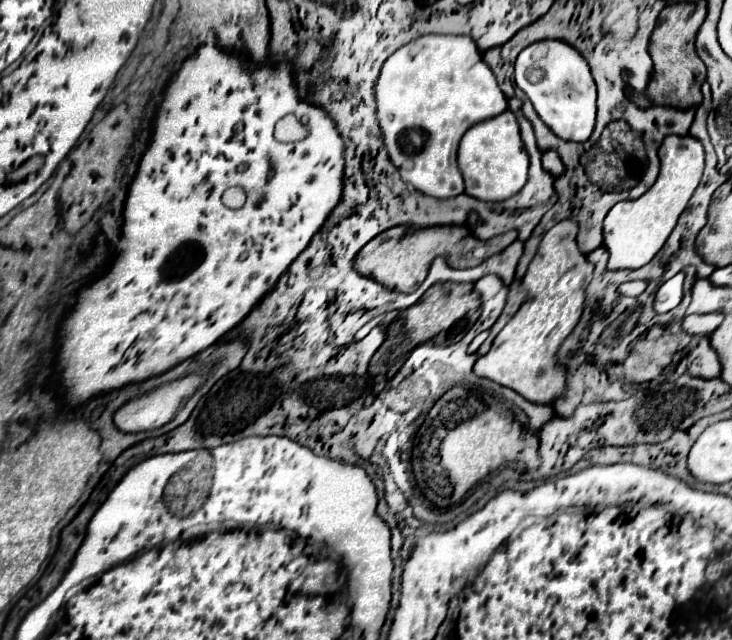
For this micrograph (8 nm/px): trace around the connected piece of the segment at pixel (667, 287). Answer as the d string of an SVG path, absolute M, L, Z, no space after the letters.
M678 272L676 276L672 276L664 284L660 284L660 288L656 290L656 298L654 298L654 310L658 314L664 314L664 312L668 312L680 304L682 282L684 282L684 274Z

